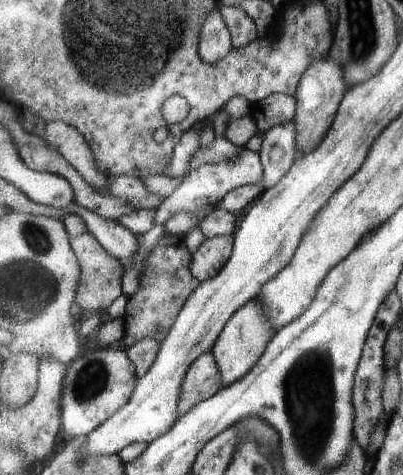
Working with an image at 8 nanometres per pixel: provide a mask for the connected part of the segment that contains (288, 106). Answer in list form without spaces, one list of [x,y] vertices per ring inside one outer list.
[[[277,93],[254,103],[251,114],[257,119],[260,130],[267,133],[275,126],[296,120],[298,104],[297,97]]]

